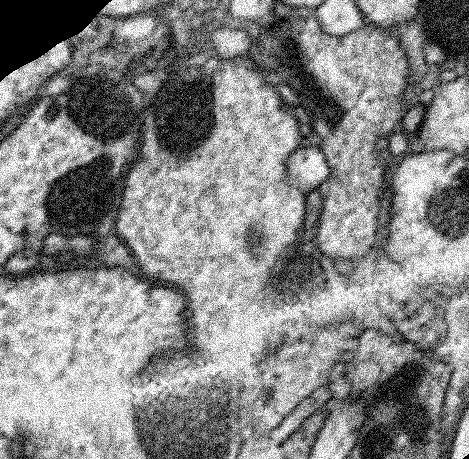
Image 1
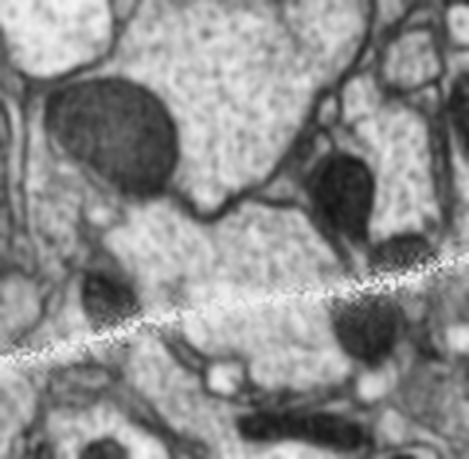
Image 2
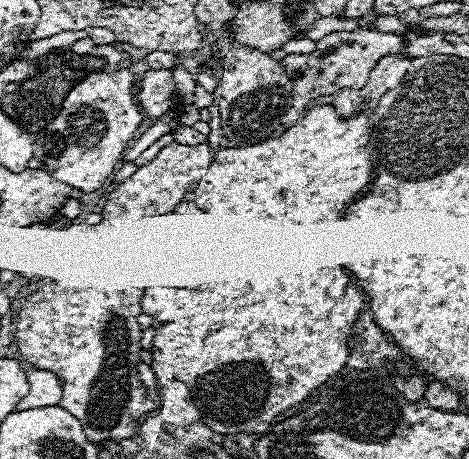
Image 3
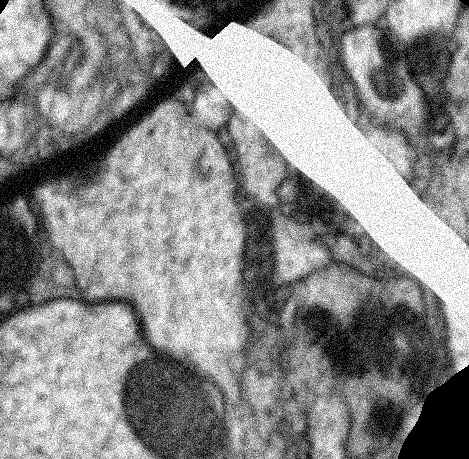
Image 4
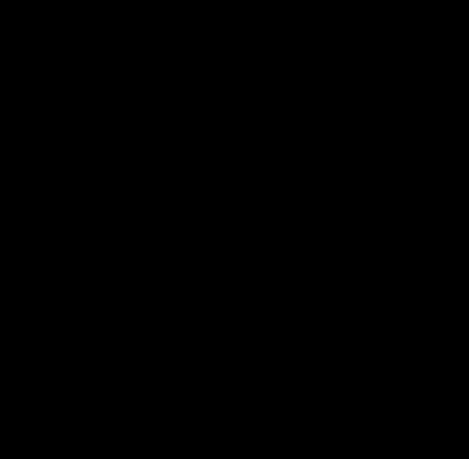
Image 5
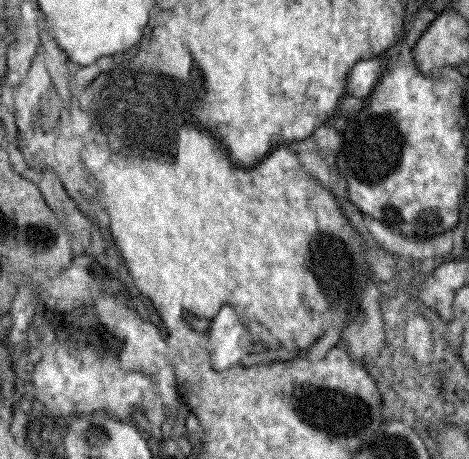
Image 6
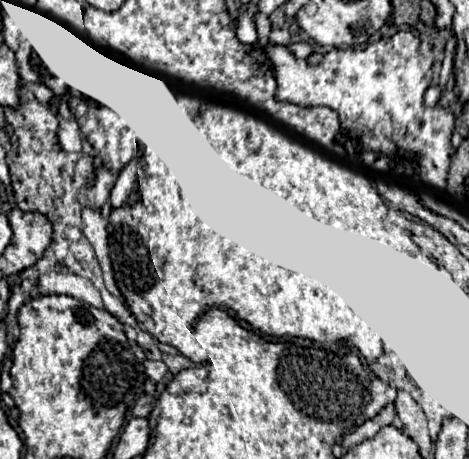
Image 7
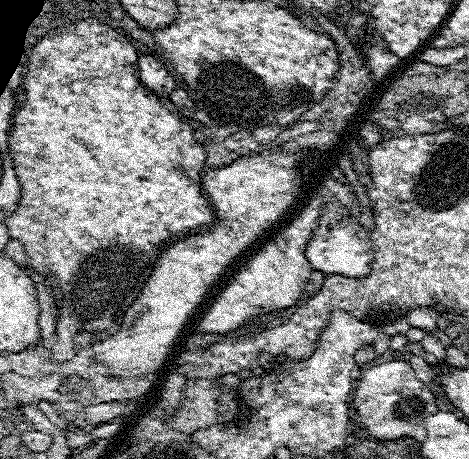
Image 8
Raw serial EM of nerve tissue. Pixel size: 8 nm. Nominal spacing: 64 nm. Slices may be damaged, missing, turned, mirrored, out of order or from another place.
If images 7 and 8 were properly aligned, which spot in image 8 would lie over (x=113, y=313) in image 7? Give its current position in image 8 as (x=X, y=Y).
(x=291, y=127)

